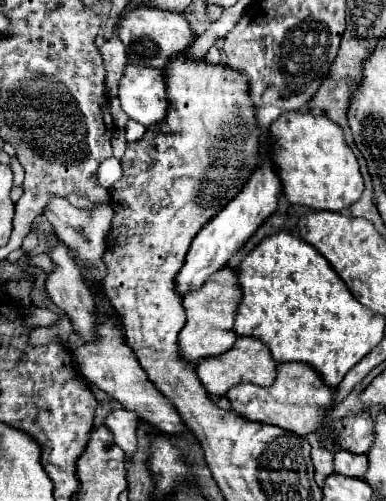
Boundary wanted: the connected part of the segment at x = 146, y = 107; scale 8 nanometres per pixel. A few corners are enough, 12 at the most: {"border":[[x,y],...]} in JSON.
{"border":[[127,62],[117,96],[155,126],[167,114],[161,70]]}

